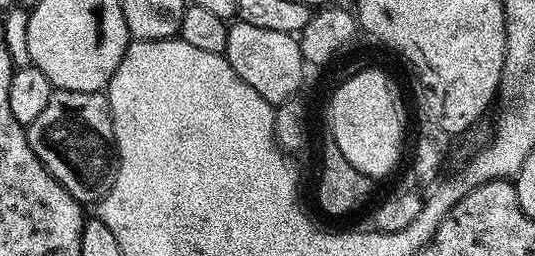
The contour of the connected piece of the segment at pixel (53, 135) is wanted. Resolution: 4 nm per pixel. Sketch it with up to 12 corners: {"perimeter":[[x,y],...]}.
{"perimeter":[[55,90],[25,129],[69,196],[115,179],[106,93]]}

